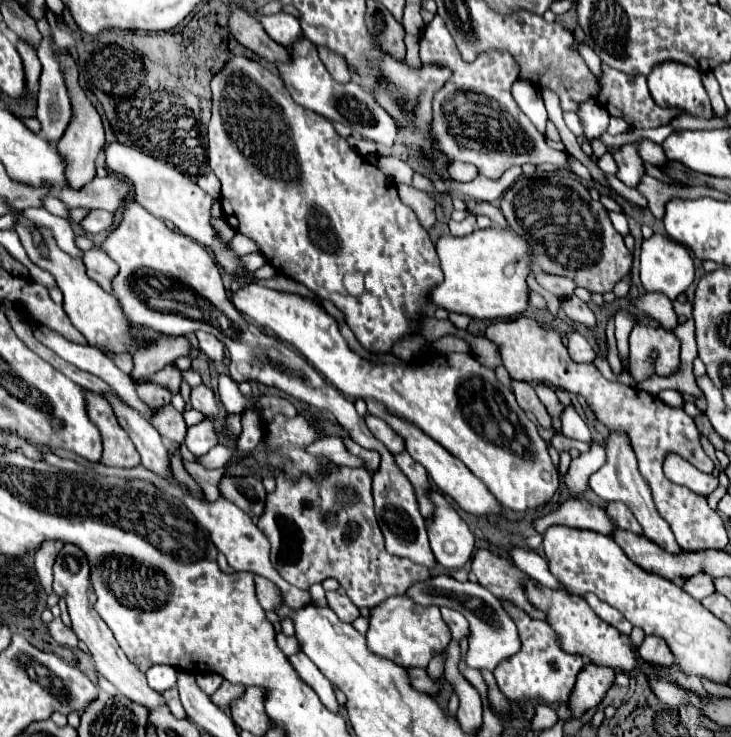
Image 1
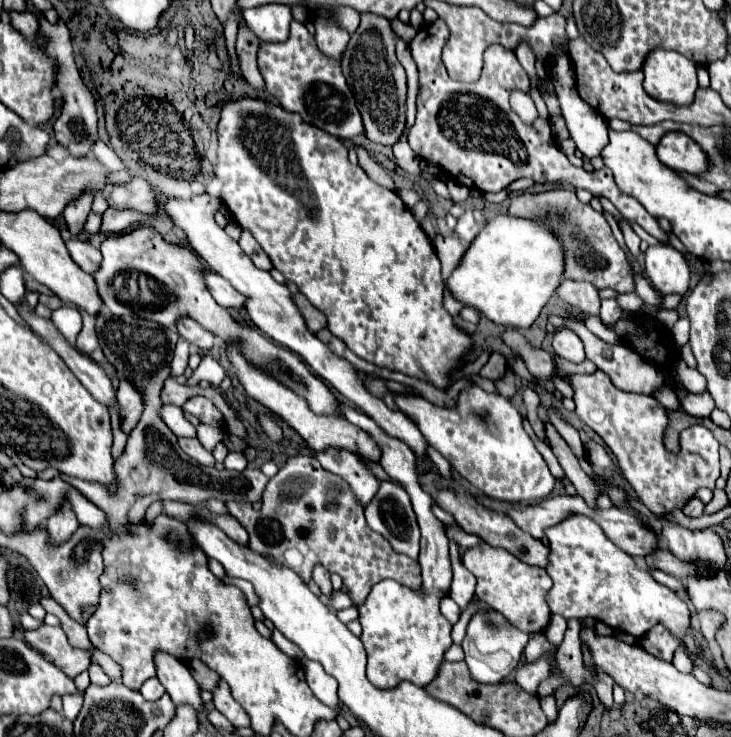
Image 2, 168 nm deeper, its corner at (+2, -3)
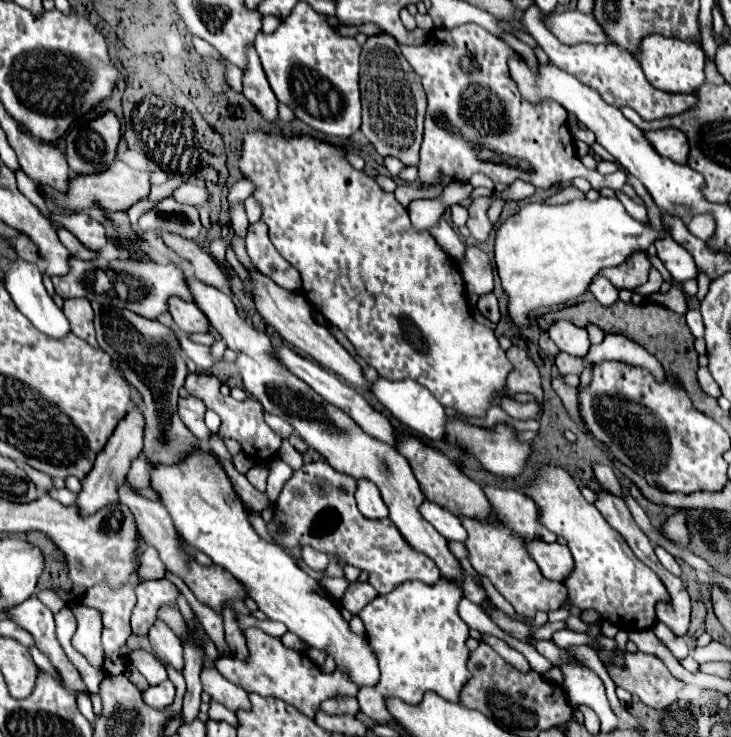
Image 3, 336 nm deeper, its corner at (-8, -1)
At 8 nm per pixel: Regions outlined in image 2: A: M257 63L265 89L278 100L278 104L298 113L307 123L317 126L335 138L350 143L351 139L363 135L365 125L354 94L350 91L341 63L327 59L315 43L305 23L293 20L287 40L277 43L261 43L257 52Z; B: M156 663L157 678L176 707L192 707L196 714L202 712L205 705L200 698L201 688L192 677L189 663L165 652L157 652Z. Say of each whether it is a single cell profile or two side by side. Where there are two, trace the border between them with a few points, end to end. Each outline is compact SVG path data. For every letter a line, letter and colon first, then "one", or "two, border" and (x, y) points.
A: one
B: one

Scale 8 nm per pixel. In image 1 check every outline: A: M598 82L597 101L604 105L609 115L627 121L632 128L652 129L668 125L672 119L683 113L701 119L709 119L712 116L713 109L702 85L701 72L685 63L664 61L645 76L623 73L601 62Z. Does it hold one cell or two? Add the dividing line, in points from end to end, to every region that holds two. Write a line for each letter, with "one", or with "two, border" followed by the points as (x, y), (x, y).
A: two, border (647, 76), (647, 89), (653, 100), (659, 106), (677, 107), (683, 112)

